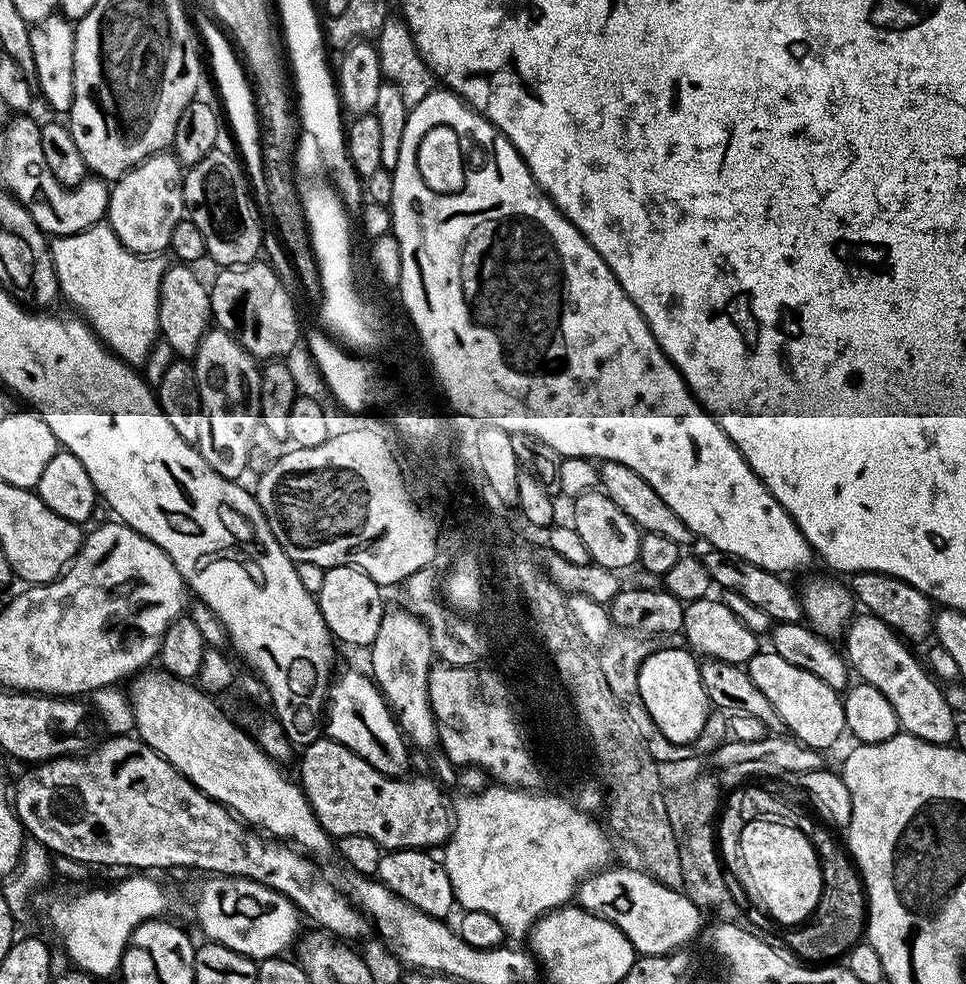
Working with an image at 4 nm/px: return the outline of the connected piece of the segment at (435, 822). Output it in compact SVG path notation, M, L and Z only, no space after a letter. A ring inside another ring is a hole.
M318 738L314 743L307 745L303 752L298 780L318 822L328 831L329 836L339 838L346 834L366 834L366 838L374 838L374 842L378 842L384 850L432 850L435 849L435 844L443 845L452 835L454 816L450 811L449 801L448 804L444 801L435 779L432 781L424 776L416 776L413 780L408 780L409 778L387 776L374 770L370 762L358 758L358 754L354 754L346 746L327 738Z

